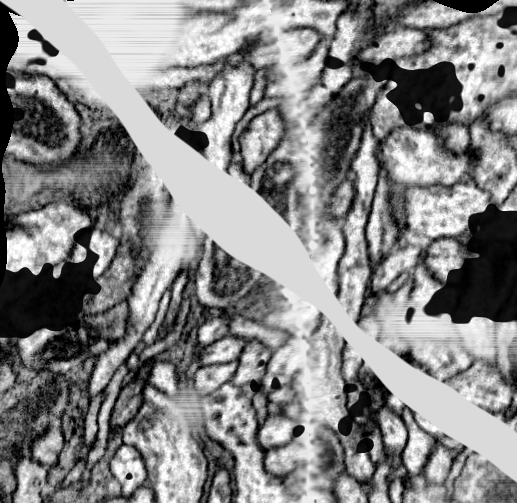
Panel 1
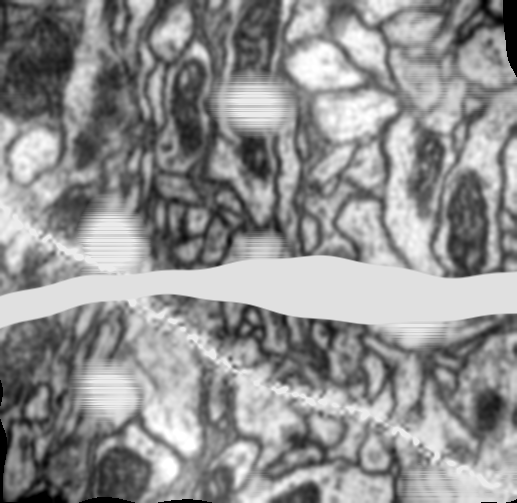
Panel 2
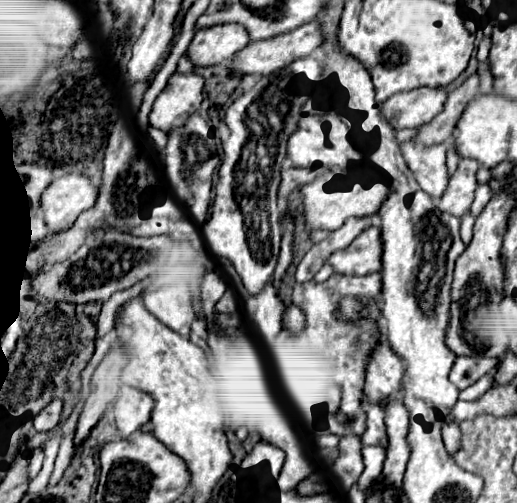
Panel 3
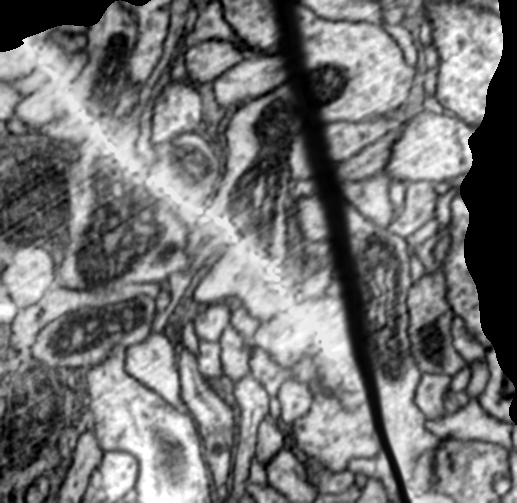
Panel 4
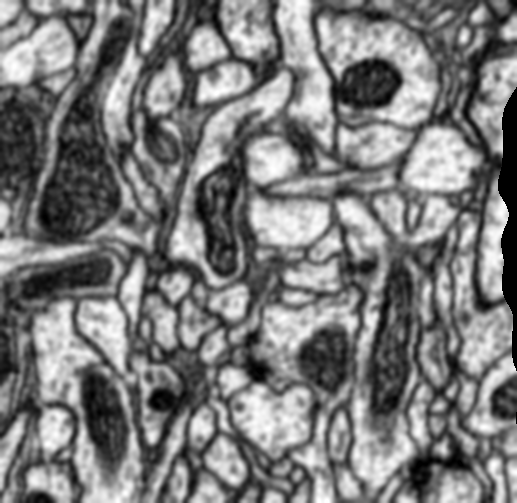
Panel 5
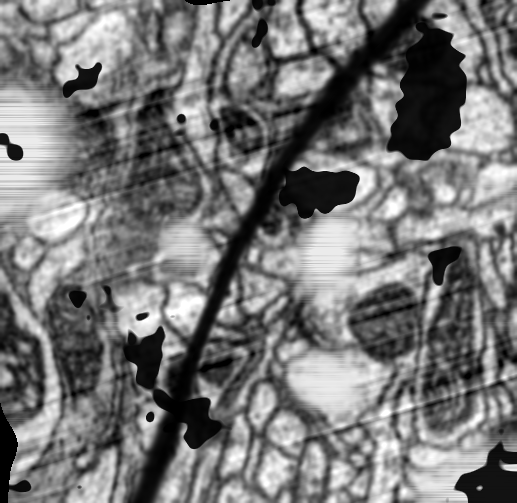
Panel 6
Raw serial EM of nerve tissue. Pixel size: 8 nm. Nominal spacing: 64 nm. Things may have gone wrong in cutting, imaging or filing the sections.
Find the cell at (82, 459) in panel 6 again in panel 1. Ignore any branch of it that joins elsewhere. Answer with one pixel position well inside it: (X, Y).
(46, 452)

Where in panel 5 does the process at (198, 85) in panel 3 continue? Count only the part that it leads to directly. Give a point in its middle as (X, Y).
(162, 96)

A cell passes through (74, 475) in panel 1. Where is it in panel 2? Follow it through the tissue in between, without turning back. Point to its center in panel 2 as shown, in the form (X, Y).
(40, 446)

